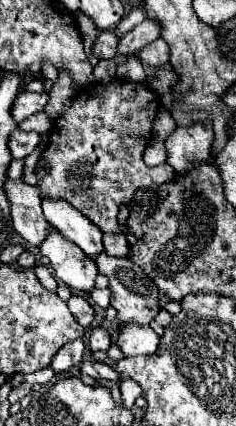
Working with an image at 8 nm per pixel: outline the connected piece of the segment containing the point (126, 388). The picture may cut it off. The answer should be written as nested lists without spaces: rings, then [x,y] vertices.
[[[123,379],[121,381],[121,395],[127,399],[127,407],[135,405],[135,399],[141,395],[141,387],[133,379]]]

